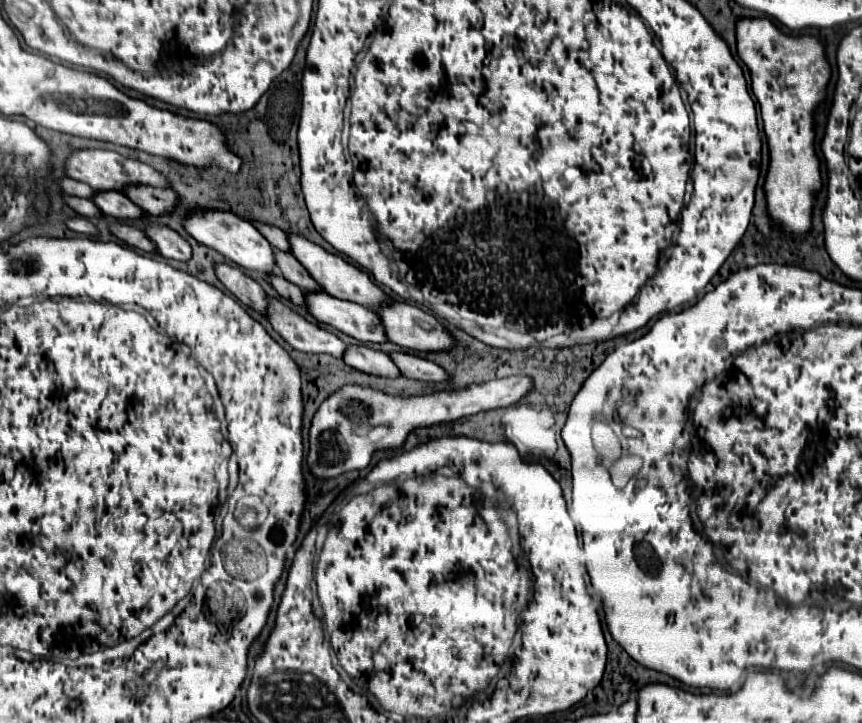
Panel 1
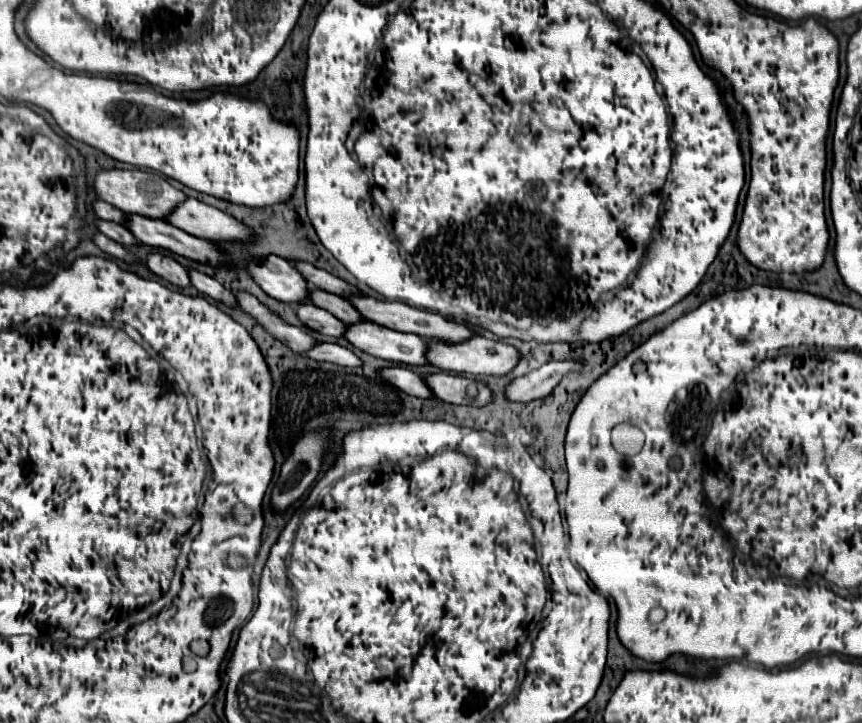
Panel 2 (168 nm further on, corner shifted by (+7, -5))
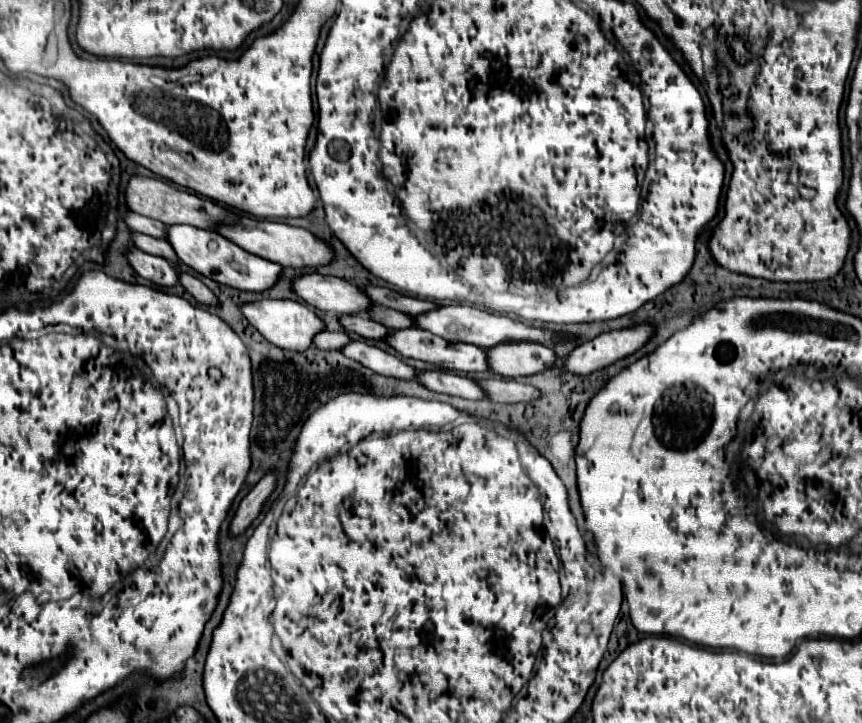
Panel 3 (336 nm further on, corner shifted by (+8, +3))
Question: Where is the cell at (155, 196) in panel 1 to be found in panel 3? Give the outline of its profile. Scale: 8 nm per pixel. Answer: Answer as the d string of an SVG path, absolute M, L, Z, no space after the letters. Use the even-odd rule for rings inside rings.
M242 217L238 223L234 223L234 227L222 227L220 235L228 237L230 241L240 245L248 253L260 255L262 259L268 259L282 267L294 267L294 269L314 267L316 269L316 267L324 267L332 263L336 257L332 245L326 243L324 239L318 239L308 229L292 227L286 223L278 223L278 221L258 221L252 217Z

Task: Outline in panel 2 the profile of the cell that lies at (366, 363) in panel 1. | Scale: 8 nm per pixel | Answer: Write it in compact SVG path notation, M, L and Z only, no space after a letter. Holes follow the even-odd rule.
M385 367L379 371L379 375L407 395L431 397L431 391L427 391L427 385L421 381L421 377L405 367Z

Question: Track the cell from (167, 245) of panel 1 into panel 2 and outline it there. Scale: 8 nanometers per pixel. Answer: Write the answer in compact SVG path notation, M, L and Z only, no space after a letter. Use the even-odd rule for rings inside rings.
M187 269L187 271L189 271L189 277L191 277L191 285L193 285L195 289L199 289L203 295L209 295L209 297L213 297L213 299L217 299L217 301L223 301L223 303L229 305L229 307L237 307L233 293L227 291L221 283L217 283L217 281L211 279L209 275L199 273L199 271L195 271L195 269Z

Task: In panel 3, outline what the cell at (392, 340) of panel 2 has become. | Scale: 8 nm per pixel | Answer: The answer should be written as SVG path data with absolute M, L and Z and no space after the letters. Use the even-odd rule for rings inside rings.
M410 329L410 331L394 331L390 339L386 339L388 345L392 345L400 355L410 357L410 359L420 359L424 363L430 363L434 367L446 369L446 371L466 371L466 373L482 373L488 371L488 357L486 349L470 343L450 343L430 331L424 329Z

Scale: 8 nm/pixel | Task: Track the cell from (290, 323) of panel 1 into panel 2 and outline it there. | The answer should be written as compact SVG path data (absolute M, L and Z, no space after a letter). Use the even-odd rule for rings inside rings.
M315 343L315 347L311 351L307 351L305 355L309 359L329 361L329 363L335 363L341 367L359 367L361 365L359 357L351 349L341 347L337 343Z

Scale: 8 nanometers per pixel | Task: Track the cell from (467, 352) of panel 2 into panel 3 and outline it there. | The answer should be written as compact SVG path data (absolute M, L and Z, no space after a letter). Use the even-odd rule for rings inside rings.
M504 343L488 351L490 369L504 377L528 377L538 375L556 363L556 353L550 347L538 343Z

